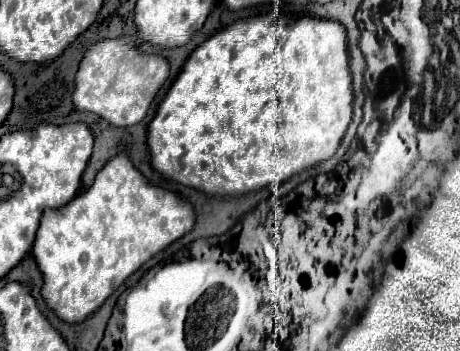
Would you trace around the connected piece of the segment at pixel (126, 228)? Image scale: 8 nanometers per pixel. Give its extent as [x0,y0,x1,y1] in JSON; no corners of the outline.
[32,154,194,322]

